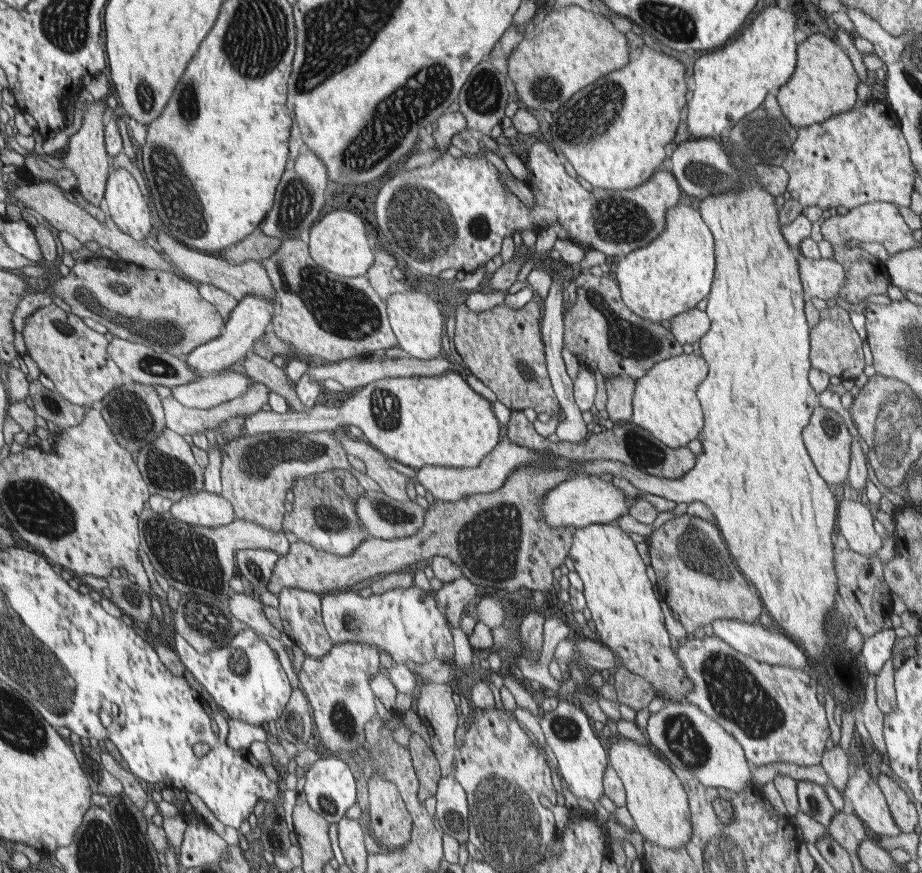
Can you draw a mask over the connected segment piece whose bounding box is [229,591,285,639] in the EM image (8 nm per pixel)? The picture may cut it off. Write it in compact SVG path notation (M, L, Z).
M249 591L234 593L230 596L230 612L239 622L244 622L250 629L256 633L264 634L265 637L285 639L284 634L270 624L262 608L262 601L254 600Z

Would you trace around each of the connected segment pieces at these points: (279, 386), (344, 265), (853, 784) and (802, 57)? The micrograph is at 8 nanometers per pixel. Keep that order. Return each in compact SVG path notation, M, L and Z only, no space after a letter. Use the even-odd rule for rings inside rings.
M250 353L250 356L245 358L242 364L248 377L251 377L255 383L264 384L271 392L284 397L291 410L298 413L308 410L300 402L295 385L288 379L284 368L278 368L271 360L266 360L254 353Z
M334 210L310 229L311 257L329 273L341 277L365 276L376 262L376 246L372 246L372 230L368 230L368 218L352 214L348 210Z
M866 765L858 766L853 776L849 777L843 794L848 796L855 815L872 832L892 838L901 833L894 823L884 793Z
M813 34L797 46L797 58L795 74L776 94L784 116L796 128L824 122L855 107L859 78L854 66L847 62L848 54L833 40L823 34Z

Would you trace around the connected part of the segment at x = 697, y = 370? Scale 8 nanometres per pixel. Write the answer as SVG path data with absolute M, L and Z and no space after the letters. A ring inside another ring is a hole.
M680 354L654 366L644 377L636 379L632 399L632 423L649 430L664 444L677 449L696 440L703 430L704 411L696 398L700 383L707 378L710 367L702 356Z

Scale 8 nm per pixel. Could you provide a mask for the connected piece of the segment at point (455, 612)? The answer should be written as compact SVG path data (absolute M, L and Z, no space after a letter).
M462 576L452 582L444 583L442 589L436 591L438 606L442 609L450 624L461 622L464 606L472 602L478 594L477 585Z

